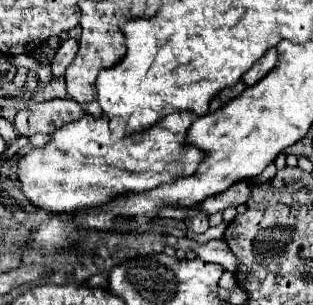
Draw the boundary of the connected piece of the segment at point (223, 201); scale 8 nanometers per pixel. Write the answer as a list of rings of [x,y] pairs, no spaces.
[[[248,181],[236,183],[228,191],[224,191],[224,195],[216,195],[216,199],[206,199],[200,207],[208,215],[212,215],[216,211],[224,211],[226,207],[238,207],[250,199],[250,185],[252,183],[248,183]]]

